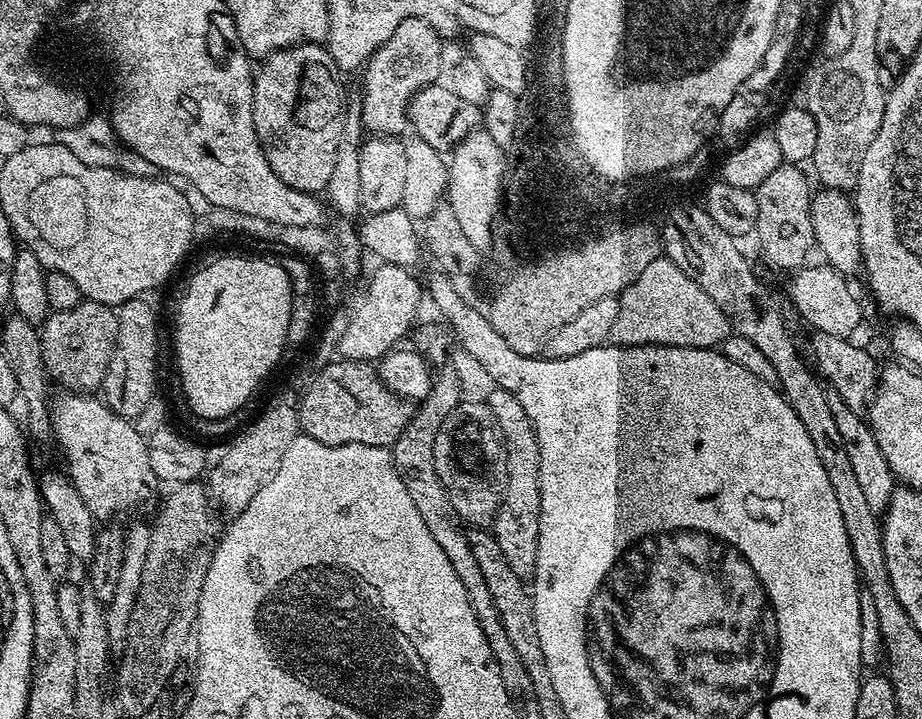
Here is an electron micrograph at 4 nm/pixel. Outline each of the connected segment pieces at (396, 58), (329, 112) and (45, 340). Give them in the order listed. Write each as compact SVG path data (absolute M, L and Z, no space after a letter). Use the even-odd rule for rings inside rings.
M406 18L391 38L368 59L362 74L364 101L358 104L365 133L396 138L403 128L409 127L408 107L414 94L441 79L444 48L440 44L443 44L442 37L436 33L434 26L430 26L430 22L422 18Z
M320 42L315 44L294 44L291 48L280 48L269 56L263 57L259 64L255 69L252 81L252 113L254 114L254 130L258 134L258 142L262 146L262 150L266 154L266 162L270 162L270 170L274 170L274 174L278 174L278 178L282 178L282 182L286 182L291 188L313 194L323 193L330 182L330 174L334 174L334 162L338 158L338 142L344 133L344 121L346 119L344 88L340 85L339 78L341 79L341 77L338 75L336 65L332 62L332 55L329 54L327 47Z
M81 299L80 304L74 306L74 310L49 311L39 333L44 369L55 383L57 380L64 387L61 389L71 390L76 394L88 394L103 385L106 378L106 366L110 366L110 354L114 350L114 342L118 338L118 318L113 305Z

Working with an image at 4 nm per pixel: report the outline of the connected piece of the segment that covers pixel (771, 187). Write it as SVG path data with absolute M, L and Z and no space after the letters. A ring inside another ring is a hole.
M785 162L778 166L778 170L774 170L774 174L767 176L766 182L754 189L758 202L754 237L760 243L765 258L776 268L799 269L816 243L812 225L814 188L808 185L804 170L803 167Z

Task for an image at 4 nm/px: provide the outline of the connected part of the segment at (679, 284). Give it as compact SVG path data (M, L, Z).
M661 258L650 262L642 274L619 293L620 309L610 335L611 343L623 347L639 344L667 344L670 348L710 348L723 345L730 335L728 316L672 260Z

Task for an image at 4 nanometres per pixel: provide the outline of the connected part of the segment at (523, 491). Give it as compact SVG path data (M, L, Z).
M493 387L486 397L490 414L498 422L504 435L506 446L506 490L502 502L496 511L496 519L490 525L490 531L498 538L498 547L506 557L506 562L526 582L535 576L540 555L538 554L538 526L540 525L540 451L530 414L522 410L518 398L510 390Z

